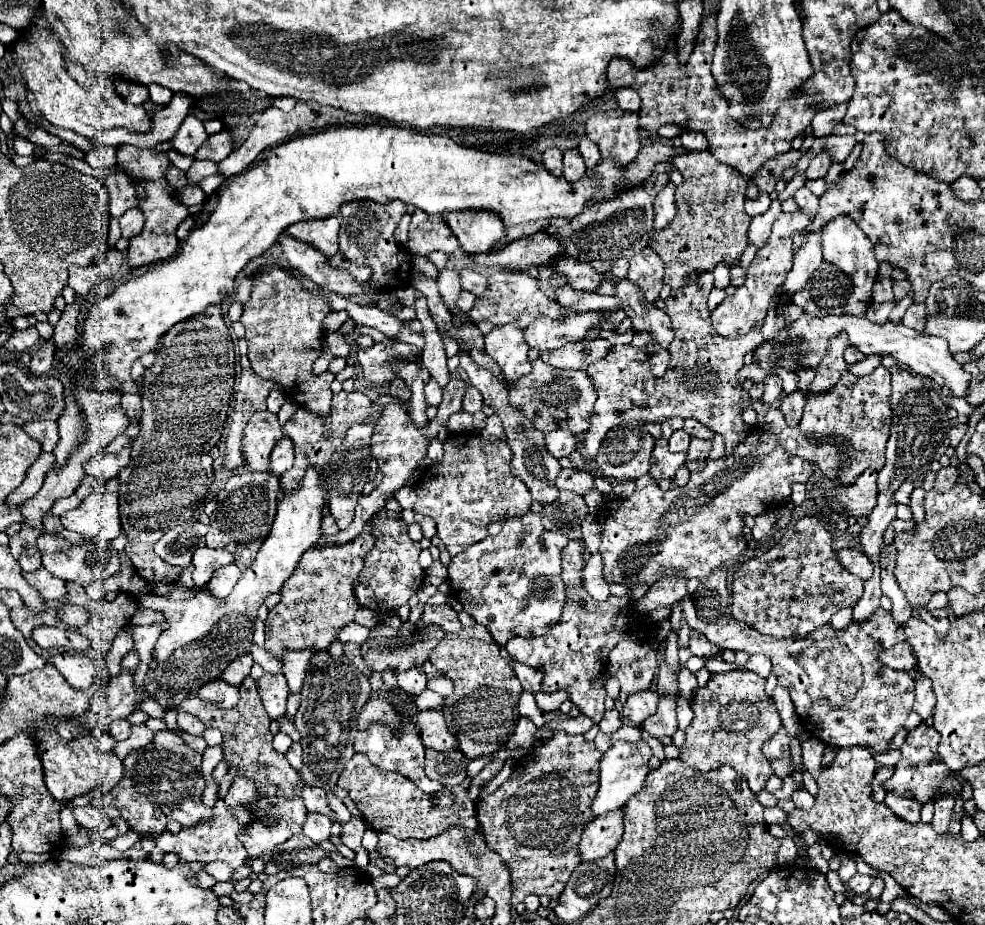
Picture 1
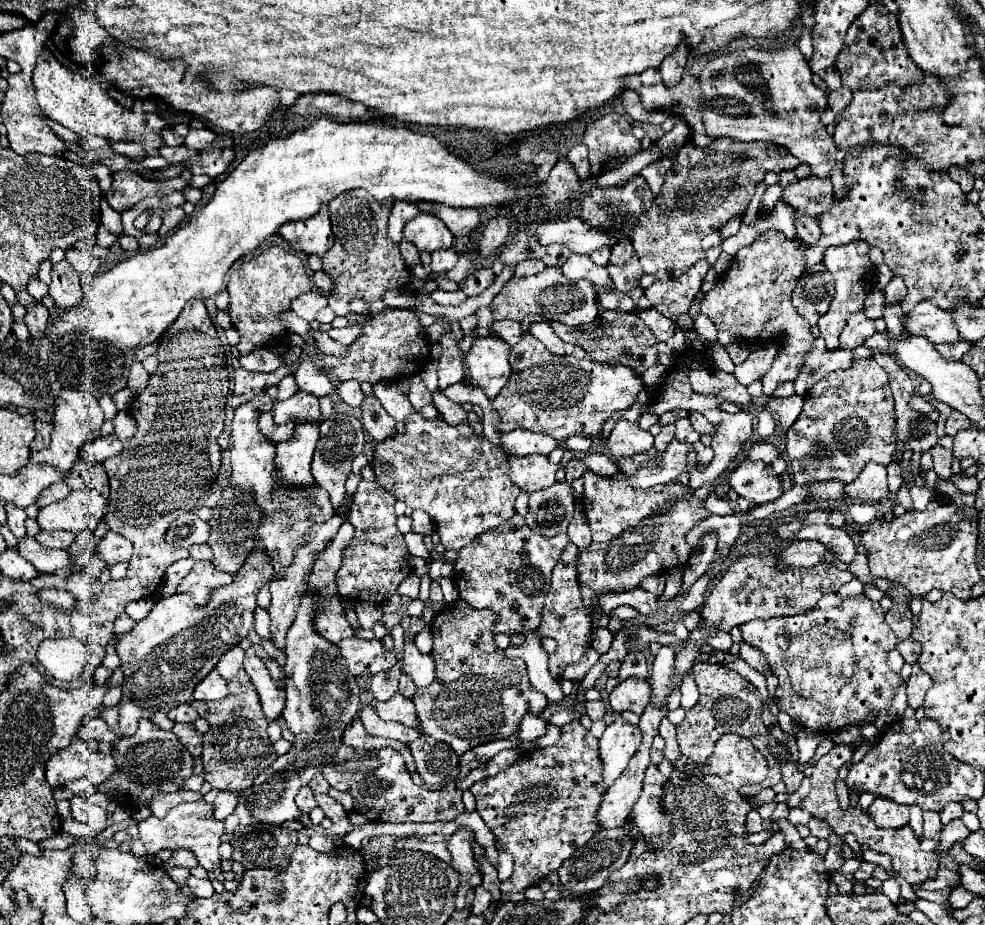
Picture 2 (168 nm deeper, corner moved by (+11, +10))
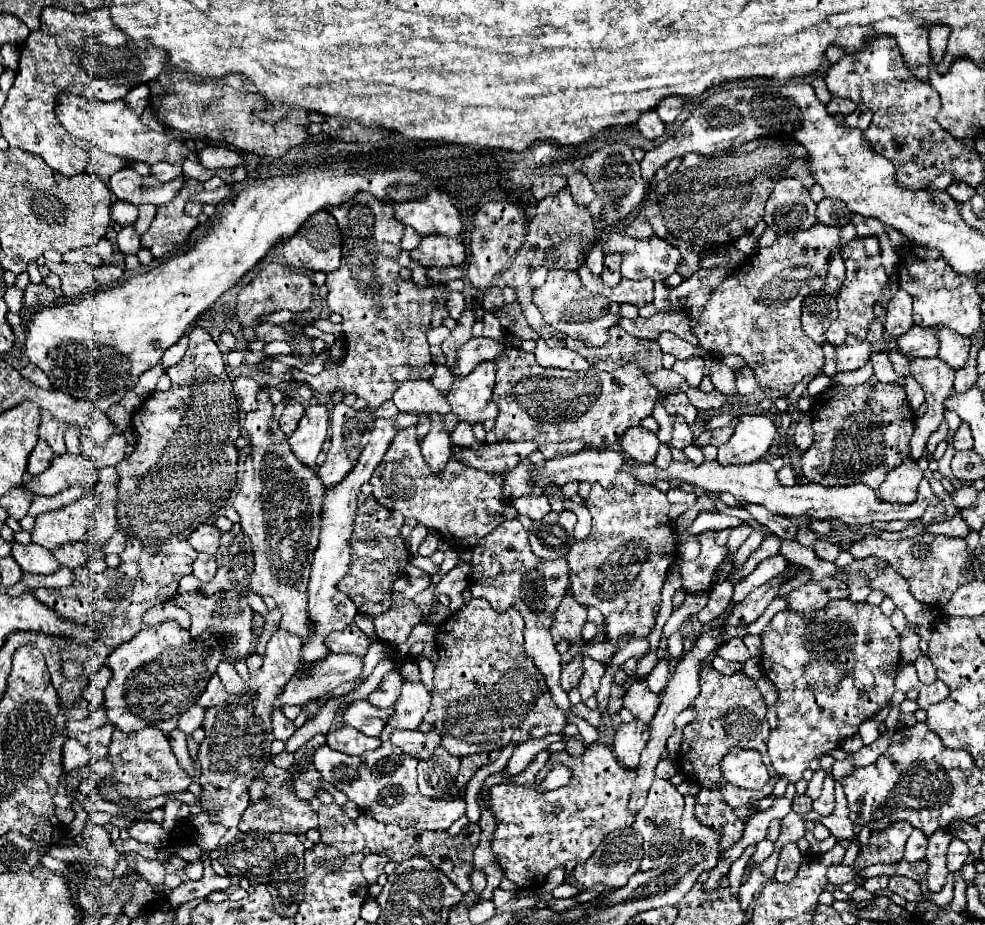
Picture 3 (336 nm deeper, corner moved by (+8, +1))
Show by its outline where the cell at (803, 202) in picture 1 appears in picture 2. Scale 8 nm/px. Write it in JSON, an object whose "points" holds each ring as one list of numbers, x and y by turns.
{"points":[[794,211,796,215,796,233,800,239,804,239,808,245,814,245,818,241,818,235,820,235,820,229,818,229,818,223,816,219,804,215,802,211]]}

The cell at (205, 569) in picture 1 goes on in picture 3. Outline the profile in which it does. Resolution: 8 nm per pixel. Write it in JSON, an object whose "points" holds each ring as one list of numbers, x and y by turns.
{"points":[[199,554,195,564,193,564,193,576,199,578,201,582,209,582,215,576,215,558,211,554]]}

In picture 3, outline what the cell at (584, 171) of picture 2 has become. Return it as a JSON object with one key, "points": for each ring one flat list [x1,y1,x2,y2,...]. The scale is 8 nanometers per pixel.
{"points":[[575,172,567,178,567,188,579,206,589,206,595,200,595,190,583,172]]}

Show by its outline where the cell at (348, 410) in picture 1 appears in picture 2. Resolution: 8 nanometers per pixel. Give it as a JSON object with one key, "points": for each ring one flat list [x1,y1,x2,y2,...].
{"points":[[298,391,296,395,292,395,286,401,278,401,272,407,274,413,274,421,276,423,284,423,284,421,312,421,312,423,322,423,324,417,320,413,320,405,318,405,318,397,306,391]]}

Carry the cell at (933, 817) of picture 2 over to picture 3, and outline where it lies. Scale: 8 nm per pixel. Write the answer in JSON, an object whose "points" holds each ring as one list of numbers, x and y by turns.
{"points":[[937,830,929,838,925,862,927,862,927,884,929,884,931,892,939,892,949,874,949,870,945,866,945,854,947,854,947,846,949,846,951,838,953,836,947,830]]}

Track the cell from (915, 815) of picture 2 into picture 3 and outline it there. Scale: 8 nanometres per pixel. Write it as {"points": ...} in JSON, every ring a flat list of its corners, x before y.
{"points":[[913,830,913,834,907,840,907,848,905,848,905,860,907,862,917,862,925,858,925,850,927,850,927,838,923,834,919,834,919,830]]}

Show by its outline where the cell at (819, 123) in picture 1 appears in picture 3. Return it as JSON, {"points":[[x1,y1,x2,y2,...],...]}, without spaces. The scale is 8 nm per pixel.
{"points":[[833,96,833,98,831,98,831,102,827,104,827,112,829,112,831,116,837,116,837,114,847,116,847,114,853,114,853,112,855,112,855,108,857,108,857,106,855,106,851,100,837,98,837,96]]}

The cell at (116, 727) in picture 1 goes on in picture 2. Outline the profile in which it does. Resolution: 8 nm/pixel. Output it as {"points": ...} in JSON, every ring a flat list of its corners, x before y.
{"points":[[86,717,78,731,84,739,102,739,102,741,114,741,116,735,110,731,108,723,102,717]]}

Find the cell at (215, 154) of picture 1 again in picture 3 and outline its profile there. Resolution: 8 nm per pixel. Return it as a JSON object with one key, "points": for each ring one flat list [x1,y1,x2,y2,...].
{"points":[[159,162,155,166,151,166,151,176,163,180,163,182,171,182,175,178,179,178,181,174,181,166,173,166,173,164,167,164,167,162]]}

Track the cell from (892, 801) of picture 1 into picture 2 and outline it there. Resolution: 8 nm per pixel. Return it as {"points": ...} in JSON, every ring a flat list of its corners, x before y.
{"points":[[878,797,870,805,870,811,876,825,884,829,896,829,908,823,908,805,896,805,894,801,884,801,884,797]]}

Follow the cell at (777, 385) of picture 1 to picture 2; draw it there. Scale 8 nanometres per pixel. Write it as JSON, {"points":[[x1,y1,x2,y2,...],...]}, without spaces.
{"points":[[766,231,762,233,754,243,742,247,742,251,736,253,736,257,730,263,730,269,718,279,716,287,712,291,708,291,702,299,702,313,714,321,714,325,718,327,718,331,732,331,736,333,740,339,752,341,752,343,768,343,776,337,780,337,786,345,778,351,778,355,773,361,772,367,762,377,762,387,764,387,764,395,772,395,772,391,784,383,784,381,792,381,796,377,796,373,800,371,802,361,802,353,812,349,812,333,810,333,810,323,800,317,790,301,790,293,798,281,798,277,806,271,804,267,804,259,800,249,784,237,782,231]]}

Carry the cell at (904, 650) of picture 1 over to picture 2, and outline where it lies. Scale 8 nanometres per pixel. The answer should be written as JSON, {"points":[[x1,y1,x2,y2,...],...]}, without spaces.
{"points":[[908,637,908,639,904,639,904,641,898,641,898,643,896,643,896,649,900,651,900,655,904,657,906,663,916,663,918,653,920,653,920,643,914,641,912,637]]}

